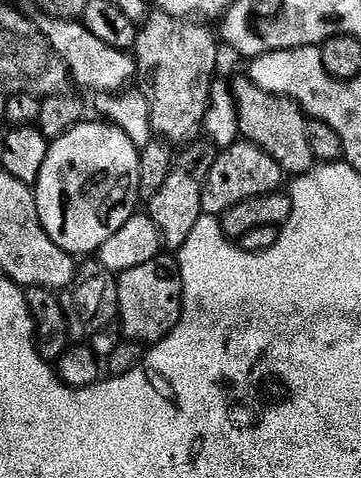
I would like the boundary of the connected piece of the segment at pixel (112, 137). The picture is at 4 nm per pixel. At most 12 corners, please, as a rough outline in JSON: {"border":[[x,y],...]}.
{"border":[[107,120],[51,139],[42,228],[92,256],[137,213],[140,148]]}

